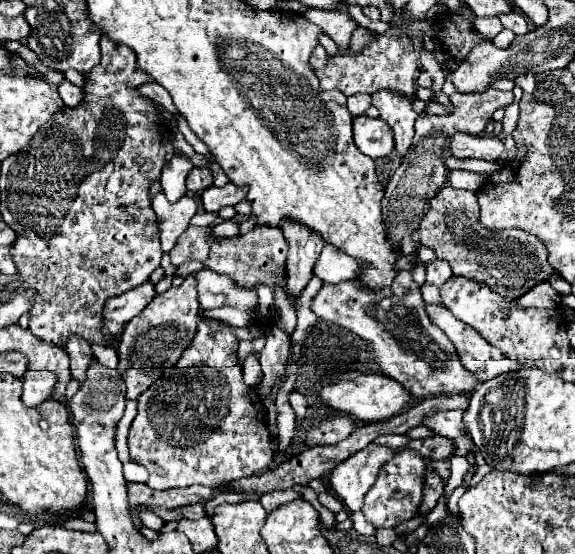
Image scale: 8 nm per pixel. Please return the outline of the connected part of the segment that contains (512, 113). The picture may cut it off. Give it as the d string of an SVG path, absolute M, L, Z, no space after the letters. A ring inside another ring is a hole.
M517 86L517 101L513 101L513 103L505 108L505 115L503 118L503 135L511 134L516 128L518 117L519 117L519 101L522 97L522 89Z

